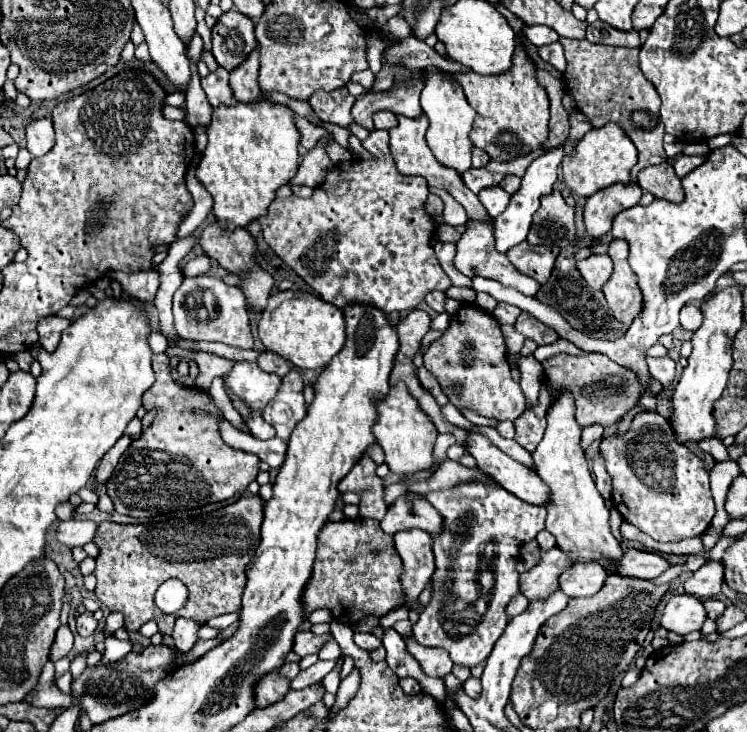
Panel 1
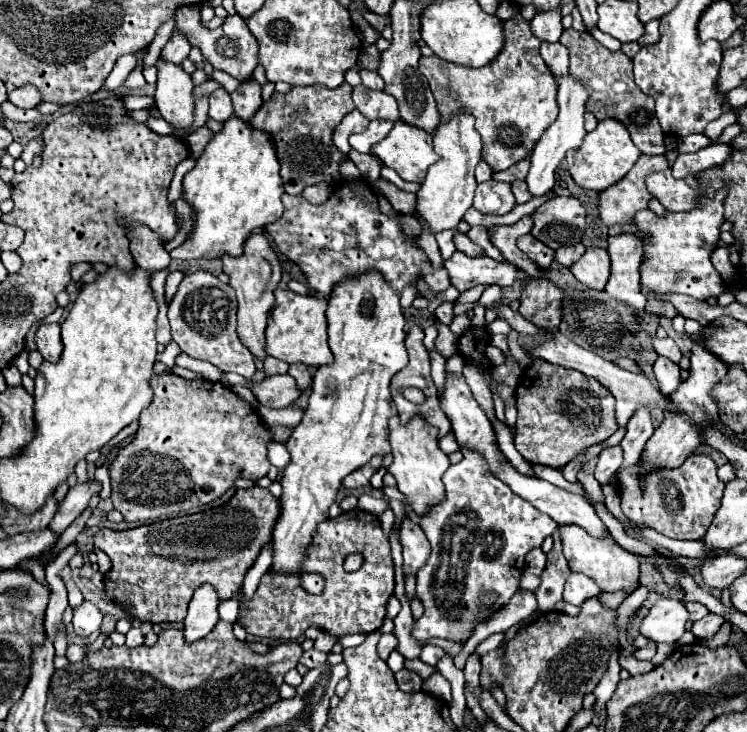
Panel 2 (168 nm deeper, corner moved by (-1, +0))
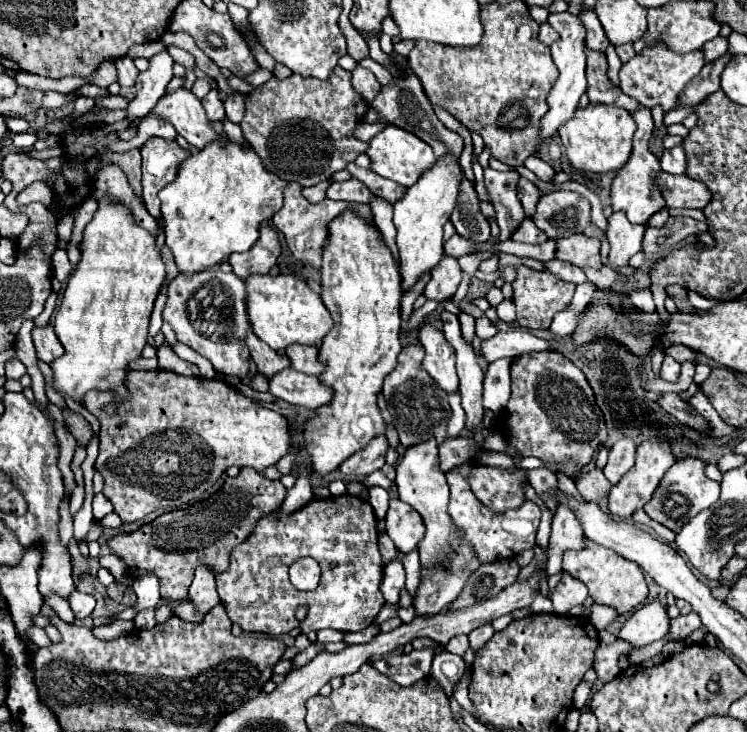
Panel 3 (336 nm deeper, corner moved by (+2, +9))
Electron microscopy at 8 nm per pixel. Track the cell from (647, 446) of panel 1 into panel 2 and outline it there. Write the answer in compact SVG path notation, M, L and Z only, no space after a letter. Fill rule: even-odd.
M690 455L676 469L652 469L642 477L644 457L618 473L618 495L622 499L622 513L636 525L648 525L672 539L700 539L712 525L724 483L716 477L716 463L706 455ZM644 481L644 487L640 483Z

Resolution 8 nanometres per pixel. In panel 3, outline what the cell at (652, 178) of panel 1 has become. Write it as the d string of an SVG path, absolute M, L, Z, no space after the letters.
M661 172L657 186L669 208L699 208L703 210L711 202L711 192L703 182L695 182L689 176L673 176Z

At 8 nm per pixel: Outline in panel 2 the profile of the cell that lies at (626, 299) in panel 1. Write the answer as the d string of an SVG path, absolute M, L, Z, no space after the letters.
M634 235L608 237L608 253L612 259L612 273L606 283L606 293L634 311L644 311L646 297L640 291L640 261L642 249Z

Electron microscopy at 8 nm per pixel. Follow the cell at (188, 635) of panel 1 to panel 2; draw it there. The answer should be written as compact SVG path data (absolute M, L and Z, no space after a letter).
M200 585L194 591L188 615L184 619L186 643L194 643L214 629L214 625L218 623L218 603L220 601L212 585Z

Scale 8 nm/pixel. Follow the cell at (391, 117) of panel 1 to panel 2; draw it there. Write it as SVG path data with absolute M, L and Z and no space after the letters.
M358 85L354 87L352 97L354 97L356 109L370 121L374 119L398 121L400 119L396 99L384 91L372 91L372 89L366 89L364 85Z

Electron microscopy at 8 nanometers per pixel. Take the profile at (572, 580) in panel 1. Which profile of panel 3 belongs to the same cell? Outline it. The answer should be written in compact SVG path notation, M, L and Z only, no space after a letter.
M565 574L563 580L553 588L549 598L557 614L567 614L573 606L579 606L587 600L587 592L585 586L579 584L579 580L573 580L569 574Z

